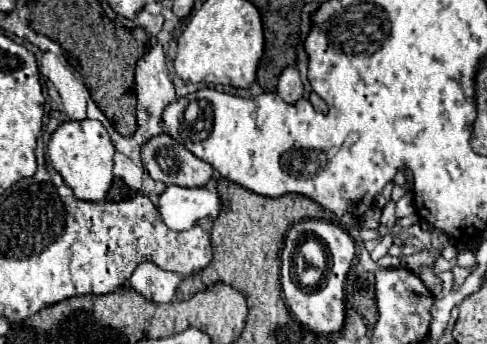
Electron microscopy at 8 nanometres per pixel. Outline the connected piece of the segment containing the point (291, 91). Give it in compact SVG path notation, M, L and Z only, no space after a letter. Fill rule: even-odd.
M286 66L278 78L278 86L276 86L276 92L278 96L288 102L288 104L294 104L296 100L302 98L302 92L304 92L304 86L302 86L302 80L298 76L298 70L294 66Z

